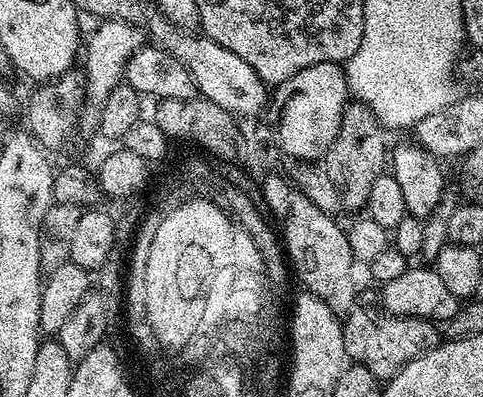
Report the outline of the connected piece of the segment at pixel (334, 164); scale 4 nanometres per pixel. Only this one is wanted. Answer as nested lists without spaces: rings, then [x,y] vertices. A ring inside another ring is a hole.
[[[354,100],[342,114],[342,126],[336,132],[336,140],[332,140],[329,150],[324,155],[324,169],[328,180],[338,193],[341,209],[361,211],[368,200],[376,176],[380,176],[388,166],[388,146],[382,135],[383,123],[377,114],[373,114],[367,106]]]

